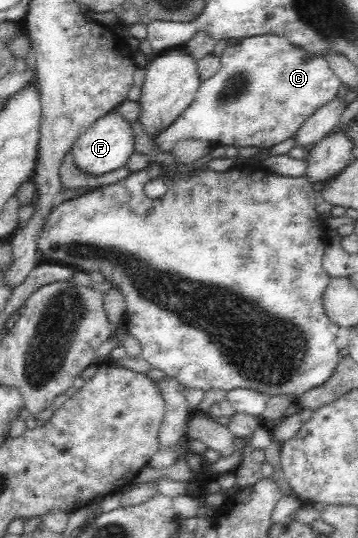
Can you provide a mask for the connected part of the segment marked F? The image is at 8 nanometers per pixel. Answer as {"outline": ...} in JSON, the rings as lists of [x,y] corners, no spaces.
{"outline":[[[116,109],[98,118],[86,132],[78,136],[70,152],[74,156],[76,167],[86,173],[99,175],[125,166],[130,156],[135,153],[134,140],[132,124]]]}

